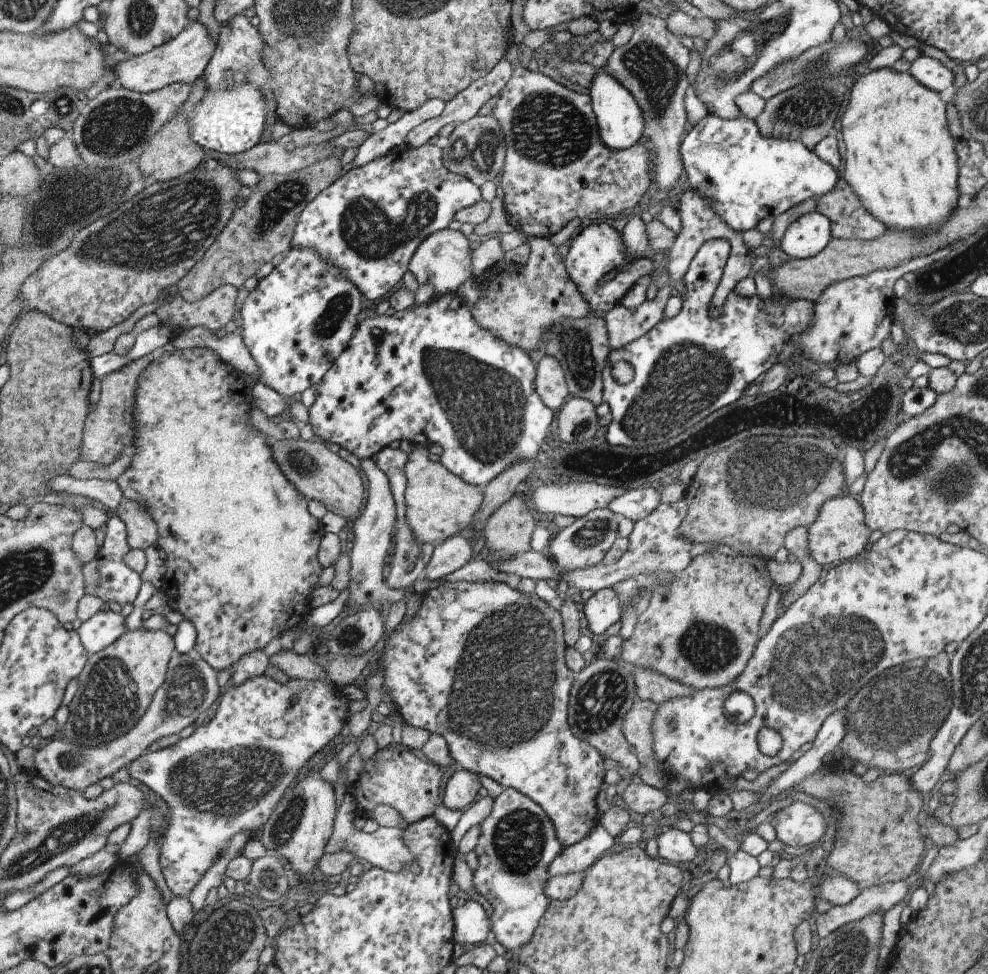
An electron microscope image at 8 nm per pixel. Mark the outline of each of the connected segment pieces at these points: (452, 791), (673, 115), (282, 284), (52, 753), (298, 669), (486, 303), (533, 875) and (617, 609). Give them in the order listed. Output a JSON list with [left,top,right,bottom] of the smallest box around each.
[[442,769,481,810],[606,15,690,196],[241,247,362,396],[34,650,222,791],[269,649,330,681],[469,237,592,353],[473,787,563,956],[582,587,623,638]]

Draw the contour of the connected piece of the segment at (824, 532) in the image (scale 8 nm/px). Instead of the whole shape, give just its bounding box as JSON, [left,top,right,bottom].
[807,496,871,568]

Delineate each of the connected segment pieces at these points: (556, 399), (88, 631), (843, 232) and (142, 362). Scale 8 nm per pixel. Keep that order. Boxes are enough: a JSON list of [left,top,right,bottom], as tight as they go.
[[535,355,569,412],[77,607,127,654],[817,187,888,240],[81,355,156,464]]

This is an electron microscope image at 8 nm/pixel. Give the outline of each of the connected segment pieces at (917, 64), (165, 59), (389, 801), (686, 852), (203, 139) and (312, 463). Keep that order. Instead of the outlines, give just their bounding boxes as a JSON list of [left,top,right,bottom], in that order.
[[908,54,954,92],[111,18,216,93],[354,744,442,825],[656,829,700,862],[191,80,266,154],[267,438,364,523]]

